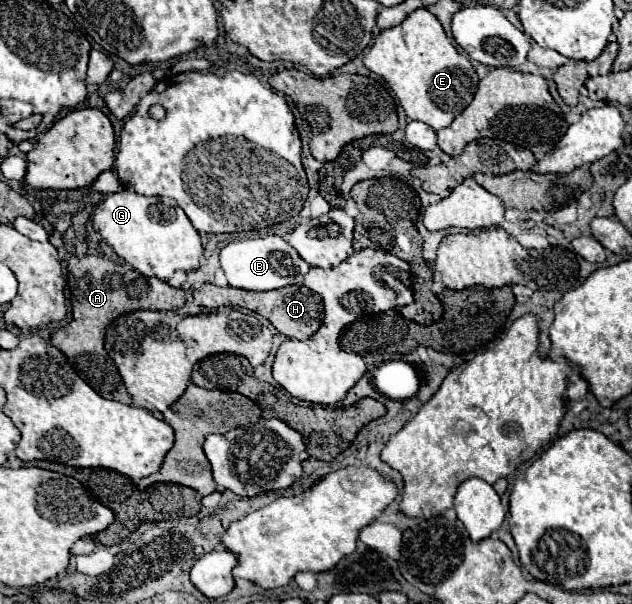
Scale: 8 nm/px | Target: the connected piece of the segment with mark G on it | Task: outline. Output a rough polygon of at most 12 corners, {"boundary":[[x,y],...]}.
{"boundary":[[106,196],[94,230],[142,276],[196,270],[202,242],[172,198]]}

